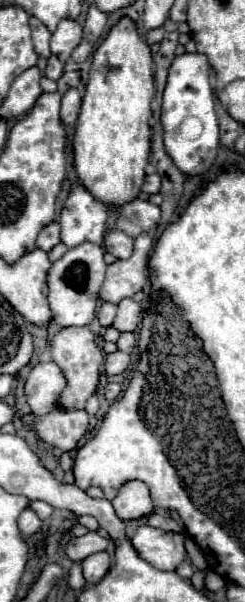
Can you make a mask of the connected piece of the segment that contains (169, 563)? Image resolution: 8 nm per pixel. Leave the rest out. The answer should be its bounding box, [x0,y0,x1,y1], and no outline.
[132,526,186,570]

